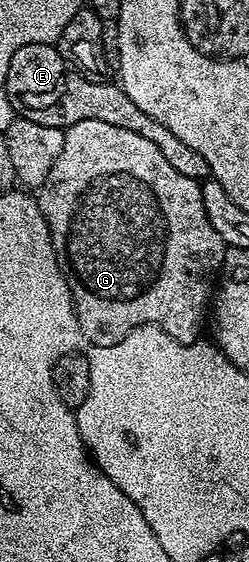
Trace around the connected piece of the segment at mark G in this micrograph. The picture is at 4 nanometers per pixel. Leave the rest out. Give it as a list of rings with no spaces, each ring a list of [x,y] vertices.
[[[83,119],[83,123],[75,123],[65,130],[63,151],[59,151],[59,159],[55,159],[51,175],[47,175],[39,190],[41,214],[45,216],[53,240],[57,267],[60,276],[65,279],[67,292],[73,297],[73,310],[77,312],[75,325],[82,329],[83,336],[93,345],[119,343],[141,325],[158,325],[163,331],[167,331],[167,335],[171,335],[171,339],[191,345],[202,336],[201,328],[207,325],[207,314],[210,312],[211,298],[215,292],[215,278],[221,272],[227,246],[223,239],[219,239],[219,231],[211,227],[211,219],[207,219],[207,207],[203,207],[199,182],[187,175],[179,175],[173,161],[165,158],[165,155],[165,149],[155,147],[151,139],[143,139],[143,135],[135,135],[135,131],[114,127],[112,123],[99,123],[99,119]]]

